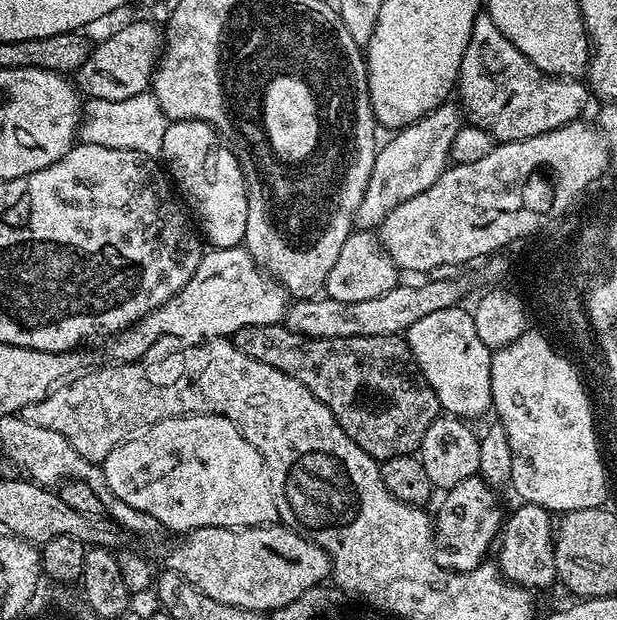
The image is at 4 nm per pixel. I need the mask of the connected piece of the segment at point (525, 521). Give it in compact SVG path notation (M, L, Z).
M521 503L520 508L505 519L498 537L500 575L513 585L529 590L548 588L557 579L555 570L555 542L553 539L554 520L542 506Z

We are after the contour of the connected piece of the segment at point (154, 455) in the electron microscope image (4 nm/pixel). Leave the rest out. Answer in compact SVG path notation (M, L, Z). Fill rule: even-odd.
M175 416L151 424L110 450L102 467L110 490L118 498L153 515L165 529L180 532L176 534L187 534L196 528L258 528L275 525L278 520L262 454L242 438L238 426L225 416Z

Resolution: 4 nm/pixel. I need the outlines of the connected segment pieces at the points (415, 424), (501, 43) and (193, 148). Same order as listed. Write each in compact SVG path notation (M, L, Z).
M278 323L246 326L236 332L234 342L250 354L250 358L258 358L302 382L302 386L306 386L306 390L310 390L310 394L314 394L314 398L321 400L330 414L334 414L338 426L346 430L348 437L377 462L419 453L426 430L430 430L437 416L441 415L442 409L434 390L416 367L416 359L408 349L407 339L399 335L320 340L296 335L283 323Z
M486 14L477 16L474 30L470 30L466 54L462 54L458 96L459 92L458 104L467 123L471 127L486 130L496 142L534 138L572 120L579 120L585 115L584 107L590 101L587 83L576 78L551 76L538 70L538 66L534 66L534 62L530 62L530 58L526 58L526 54L522 54L522 50L518 50L518 46L514 46L514 42L510 42L510 38L506 38L506 34L502 34L502 30L498 30L498 26L494 26L494 22Z
M201 120L171 121L162 141L160 156L183 203L198 221L203 239L207 243L209 240L212 248L241 247L244 242L248 205L246 182L242 178L238 158L234 158L231 148L224 143L220 133Z

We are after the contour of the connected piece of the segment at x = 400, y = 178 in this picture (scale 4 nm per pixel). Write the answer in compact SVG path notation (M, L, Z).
M446 102L418 122L407 124L405 128L389 135L392 137L379 145L374 158L374 170L370 170L366 194L356 211L355 227L360 230L379 229L386 214L390 214L394 206L414 198L414 194L422 194L422 190L430 190L430 186L434 186L445 168L449 167L450 146L461 127L461 109L455 103Z

